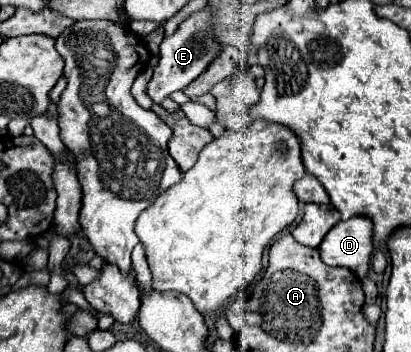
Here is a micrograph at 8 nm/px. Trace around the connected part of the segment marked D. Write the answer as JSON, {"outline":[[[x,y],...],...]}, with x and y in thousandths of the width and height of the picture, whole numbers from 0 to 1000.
{"outline":[[[876,611],[852,616],[847,628],[822,628],[818,651],[788,673],[774,707],[793,753],[847,759],[886,793],[900,770],[900,736],[910,724],[905,628]]]}

